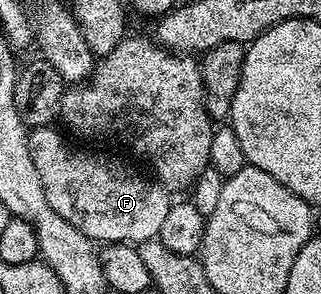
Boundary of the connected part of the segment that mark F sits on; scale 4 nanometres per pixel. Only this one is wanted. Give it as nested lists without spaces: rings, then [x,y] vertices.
[[[47,126],[33,129],[29,133],[31,158],[51,209],[93,242],[129,242],[138,246],[143,241],[155,239],[160,226],[164,226],[164,217],[170,209],[171,193],[157,179],[149,175],[141,176],[136,169],[129,168],[118,160],[109,160],[106,156],[73,148],[65,140],[67,137],[56,129],[57,127]]]

